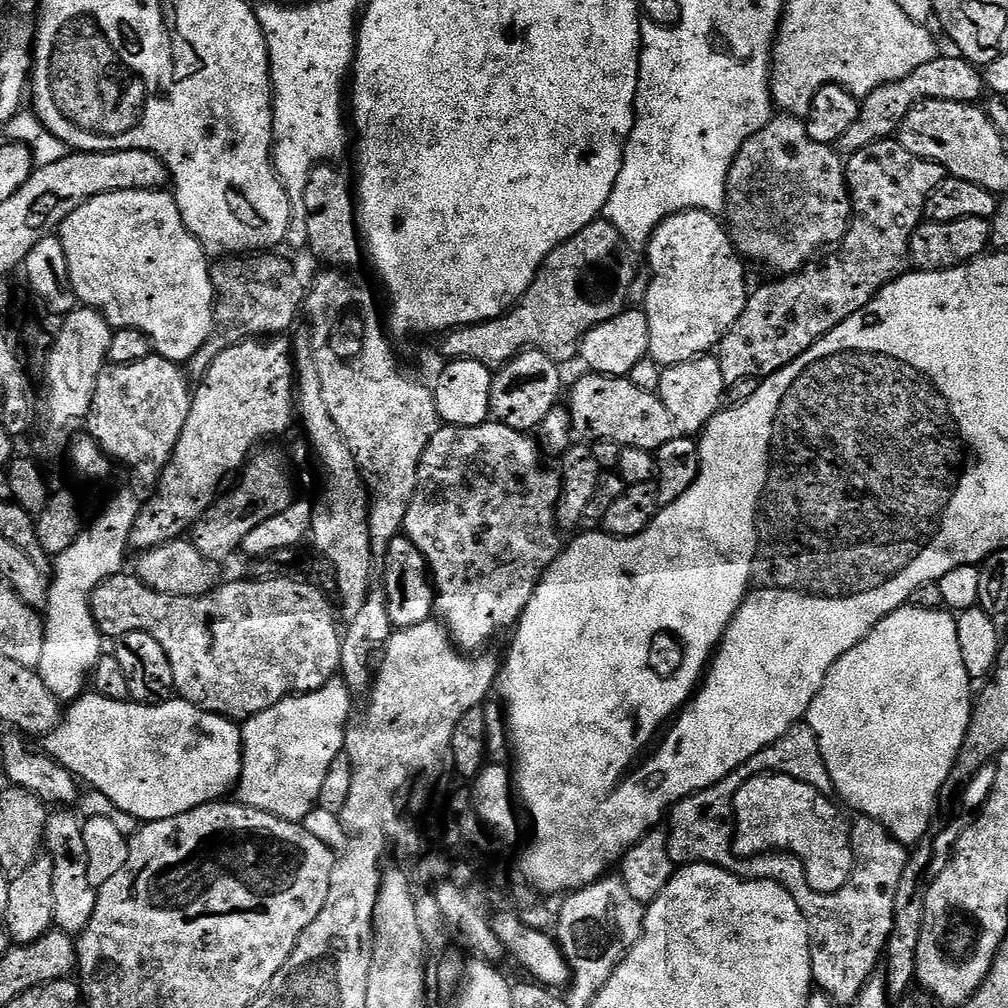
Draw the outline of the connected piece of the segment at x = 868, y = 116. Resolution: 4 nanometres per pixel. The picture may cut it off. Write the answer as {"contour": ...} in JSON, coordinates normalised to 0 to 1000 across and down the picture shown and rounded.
{"contour":[[[930,55],[929,59],[911,65],[911,69],[899,73],[899,77],[895,77],[891,81],[883,81],[879,85],[867,89],[862,95],[856,96],[853,99],[851,117],[847,117],[847,125],[843,125],[843,129],[839,129],[839,133],[835,133],[831,144],[832,150],[837,153],[844,153],[855,149],[855,145],[863,145],[869,139],[882,138],[892,128],[893,122],[899,117],[902,109],[908,103],[914,102],[915,97],[917,99],[945,99],[951,103],[963,103],[971,100],[971,95],[977,94],[978,91],[978,84],[973,68],[955,58],[949,58],[947,55],[944,56]]]}

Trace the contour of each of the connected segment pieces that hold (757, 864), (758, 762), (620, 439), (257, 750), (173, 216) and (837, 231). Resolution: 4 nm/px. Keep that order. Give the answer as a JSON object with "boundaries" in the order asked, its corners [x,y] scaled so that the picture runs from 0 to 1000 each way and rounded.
{"boundaries":[[[[853,812],[850,814],[850,817],[843,821],[847,851],[845,869],[841,877],[829,886],[810,886],[801,877],[794,854],[785,847],[751,848],[746,852],[731,852],[728,857],[731,869],[735,865],[742,865],[742,873],[769,873],[782,882],[788,895],[792,895],[802,920],[806,922],[806,970],[809,979],[830,997],[841,998],[848,997],[854,982],[857,981],[857,975],[866,967],[865,959],[872,952],[874,955],[878,947],[887,915],[887,891],[891,887],[891,875],[895,873],[895,863],[899,863],[903,848],[902,842],[898,838],[890,837],[888,831],[882,829],[868,813]]],[[[792,717],[776,732],[772,732],[766,739],[753,745],[736,760],[732,760],[727,766],[720,768],[720,772],[716,772],[700,784],[690,786],[688,790],[683,790],[680,794],[674,794],[672,798],[667,799],[661,811],[661,818],[663,817],[661,838],[668,858],[721,858],[723,856],[721,853],[724,853],[724,833],[720,827],[718,830],[718,816],[721,818],[726,809],[726,793],[729,791],[729,786],[742,773],[762,765],[802,777],[818,788],[826,785],[825,773],[817,759],[809,728],[802,723],[801,717]]],[[[579,371],[567,385],[567,398],[562,404],[567,415],[567,431],[572,438],[604,437],[616,444],[636,444],[650,449],[672,432],[661,403],[650,389],[633,387],[622,375]]],[[[334,673],[311,687],[285,690],[280,696],[268,700],[268,704],[260,704],[260,708],[241,715],[242,755],[236,779],[237,797],[281,813],[305,814],[314,801],[319,775],[323,772],[323,764],[327,764],[327,756],[331,756],[331,752],[341,745],[341,728],[350,709],[349,694],[351,688],[345,684],[345,678],[340,673]]],[[[125,188],[124,190],[110,190],[109,192],[97,192],[89,196],[69,216],[65,216],[58,227],[58,233],[62,240],[62,248],[65,248],[65,264],[67,265],[67,275],[73,284],[73,292],[76,299],[82,305],[91,306],[94,310],[100,310],[105,320],[110,321],[112,326],[128,325],[134,329],[140,329],[144,337],[151,341],[151,347],[154,352],[161,354],[162,357],[168,357],[174,361],[183,363],[200,347],[204,335],[208,335],[210,330],[210,304],[214,300],[214,293],[210,287],[210,272],[208,269],[208,258],[205,258],[204,247],[194,235],[189,234],[187,226],[181,220],[181,212],[175,203],[175,195],[170,189],[152,188]]],[[[781,113],[767,114],[764,122],[756,125],[756,129],[752,129],[752,133],[745,135],[734,146],[720,177],[720,225],[722,227],[722,233],[726,235],[726,243],[728,243],[730,249],[734,251],[739,259],[745,260],[747,258],[748,261],[755,262],[756,265],[770,270],[766,272],[784,274],[786,271],[793,270],[795,266],[807,261],[818,248],[832,243],[833,239],[841,231],[841,223],[844,222],[847,213],[847,195],[841,189],[841,178],[837,176],[838,166],[839,163],[835,158],[834,152],[826,144],[813,143],[804,137],[804,133],[800,129],[798,119],[795,116]]]]}

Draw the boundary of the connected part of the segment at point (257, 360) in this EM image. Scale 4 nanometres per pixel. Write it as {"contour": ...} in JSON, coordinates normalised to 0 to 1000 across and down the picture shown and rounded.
{"contour":[[[282,335],[242,337],[239,341],[220,347],[220,351],[216,351],[216,355],[208,359],[195,381],[198,382],[193,382],[188,411],[185,411],[185,423],[181,423],[177,442],[173,442],[173,450],[159,472],[159,479],[144,495],[148,496],[138,501],[127,535],[132,545],[155,544],[170,536],[186,533],[219,491],[218,483],[221,482],[222,475],[229,468],[237,469],[259,441],[270,438],[273,433],[280,432],[289,423],[290,413],[292,417],[291,342],[287,338],[285,341]]]}

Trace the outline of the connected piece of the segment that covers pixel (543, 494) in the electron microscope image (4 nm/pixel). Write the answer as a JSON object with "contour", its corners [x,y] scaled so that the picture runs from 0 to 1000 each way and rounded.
{"contour":[[[485,419],[466,423],[465,425],[450,425],[438,423],[427,435],[427,442],[419,450],[419,458],[415,466],[415,482],[411,486],[411,494],[403,506],[400,531],[413,543],[421,553],[421,559],[427,568],[427,578],[431,584],[431,611],[444,625],[449,639],[461,649],[476,649],[495,627],[511,624],[516,617],[516,610],[522,605],[533,579],[540,567],[556,553],[558,547],[557,529],[552,523],[552,499],[556,493],[556,473],[536,457],[538,445],[527,432],[510,427],[501,421]]]}

